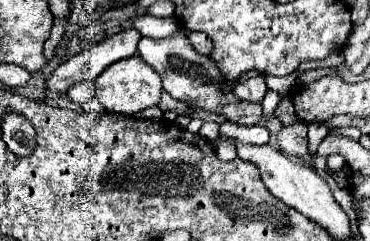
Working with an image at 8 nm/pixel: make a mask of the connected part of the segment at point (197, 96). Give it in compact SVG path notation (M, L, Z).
M182 25L164 39L150 39L150 37L142 37L140 45L138 45L138 55L158 71L158 75L162 77L164 83L164 91L168 91L174 99L194 105L198 109L204 109L208 113L220 115L230 123L236 125L244 125L244 127L252 127L260 121L262 113L262 103L248 103L248 101L238 101L238 97L234 95L234 89L228 85L228 81L224 79L224 75L220 73L218 65L214 65L210 61L210 57L196 53L196 49L192 47L186 29L182 29Z

